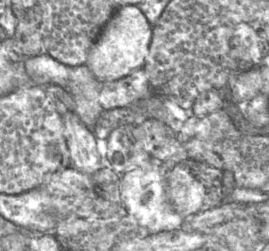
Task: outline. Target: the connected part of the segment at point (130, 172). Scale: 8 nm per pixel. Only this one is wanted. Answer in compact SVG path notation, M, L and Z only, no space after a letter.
M158 162L153 168L131 168L121 174L121 200L129 215L144 227L150 235L176 230L185 223L183 218L171 205L166 187L166 173Z

